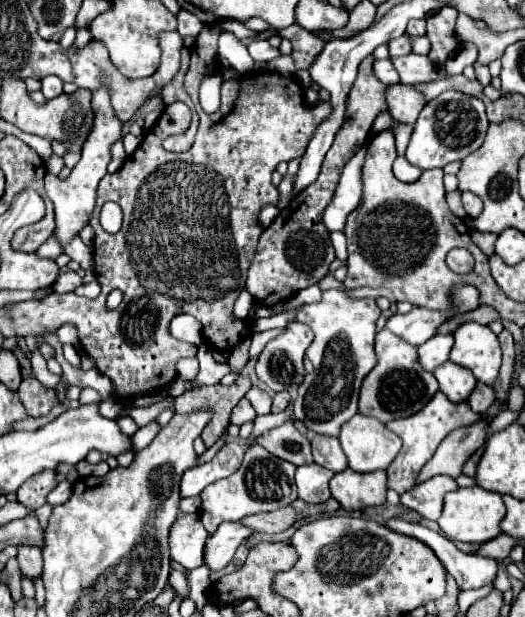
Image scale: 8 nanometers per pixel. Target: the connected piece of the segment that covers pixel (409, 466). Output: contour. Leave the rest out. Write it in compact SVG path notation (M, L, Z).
M436 393L436 397L424 407L420 409L416 415L406 417L406 419L398 419L398 421L390 421L388 429L394 431L400 439L402 439L402 449L396 455L396 459L390 463L390 467L386 469L388 473L388 487L394 489L396 493L406 493L416 485L416 477L420 473L420 469L426 465L426 461L434 455L434 451L438 449L438 445L442 443L442 439L464 425L472 425L474 421L480 421L482 415L472 413L470 405L464 403L452 403L444 393Z

